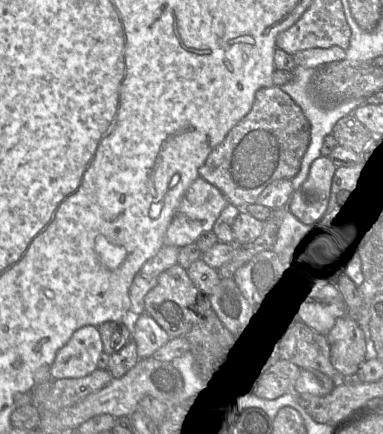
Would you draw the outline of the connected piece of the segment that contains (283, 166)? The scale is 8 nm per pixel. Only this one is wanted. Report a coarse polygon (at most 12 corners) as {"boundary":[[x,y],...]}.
{"boundary":[[280,87],[199,168],[239,208],[293,179],[311,124]]}

